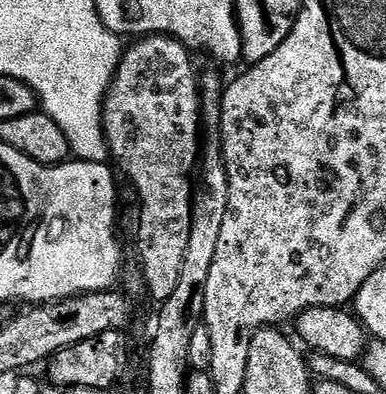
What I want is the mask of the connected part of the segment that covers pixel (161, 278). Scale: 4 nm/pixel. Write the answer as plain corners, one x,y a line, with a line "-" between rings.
148,35
131,43
134,44
131,47
129,44
122,52
122,60
118,62
114,80
110,82
110,88
106,91
106,100
102,102
102,132
106,138
106,144
110,147
109,158
112,160
113,166
120,172
121,178
123,175
130,182
130,187
134,190
134,239
138,242
138,259
142,262
142,279
146,282
151,297
155,299
155,304
161,305
164,301
168,301
168,297
172,297
172,292
176,290
176,281
180,281
180,265
184,265
184,249
188,249
188,233
192,229
196,168
200,163
200,132
203,130
200,79
197,74
194,76
194,63
190,60
191,52
179,39
172,39
168,35

